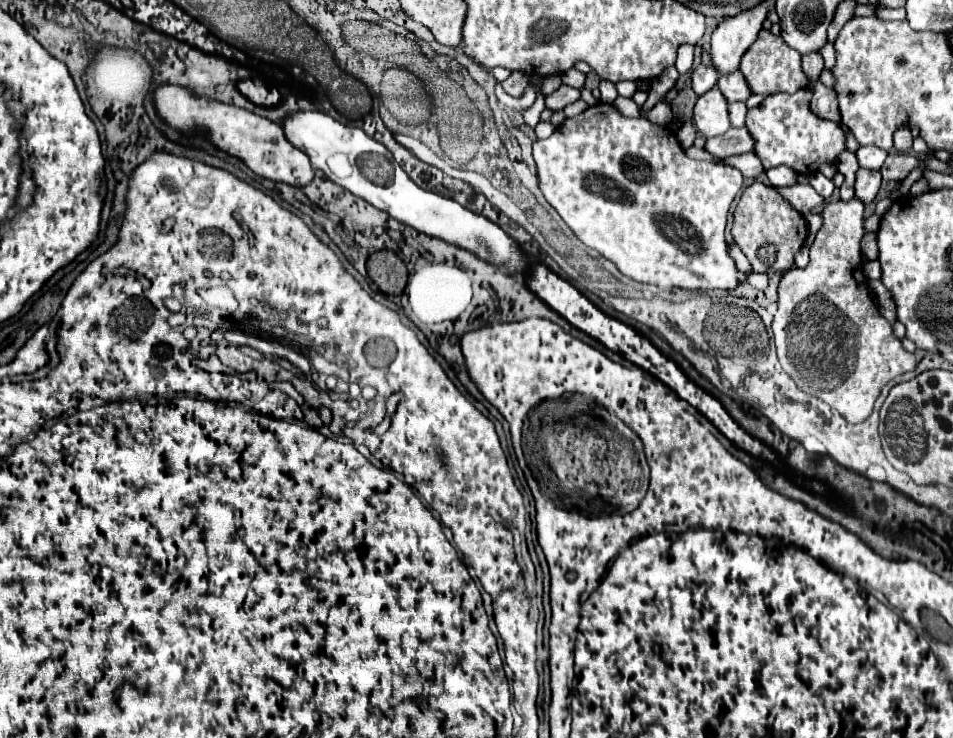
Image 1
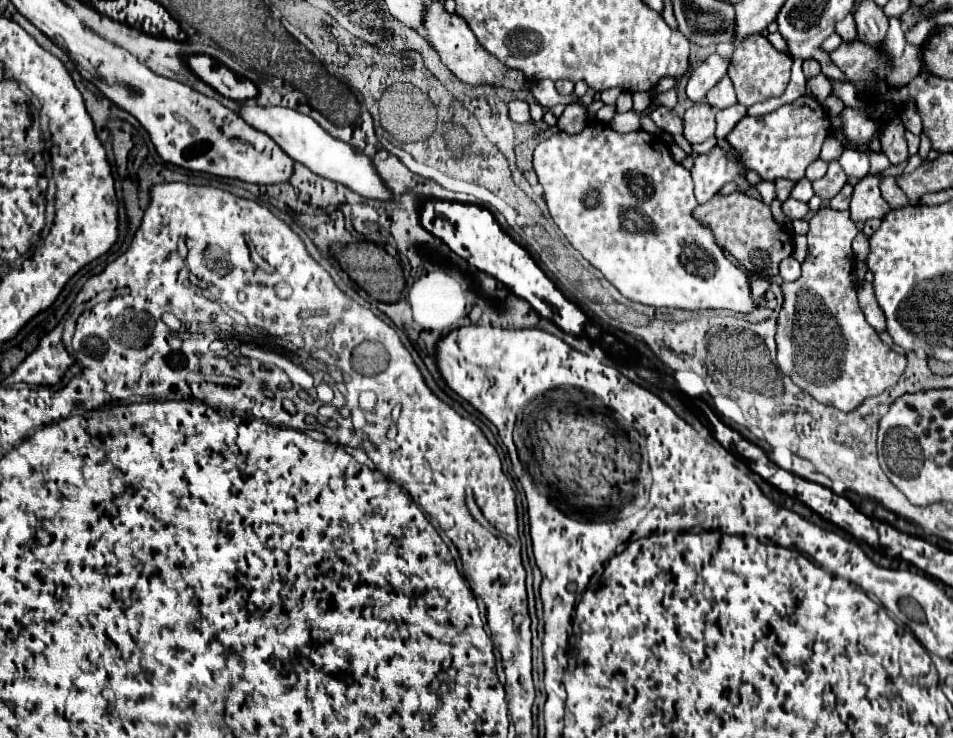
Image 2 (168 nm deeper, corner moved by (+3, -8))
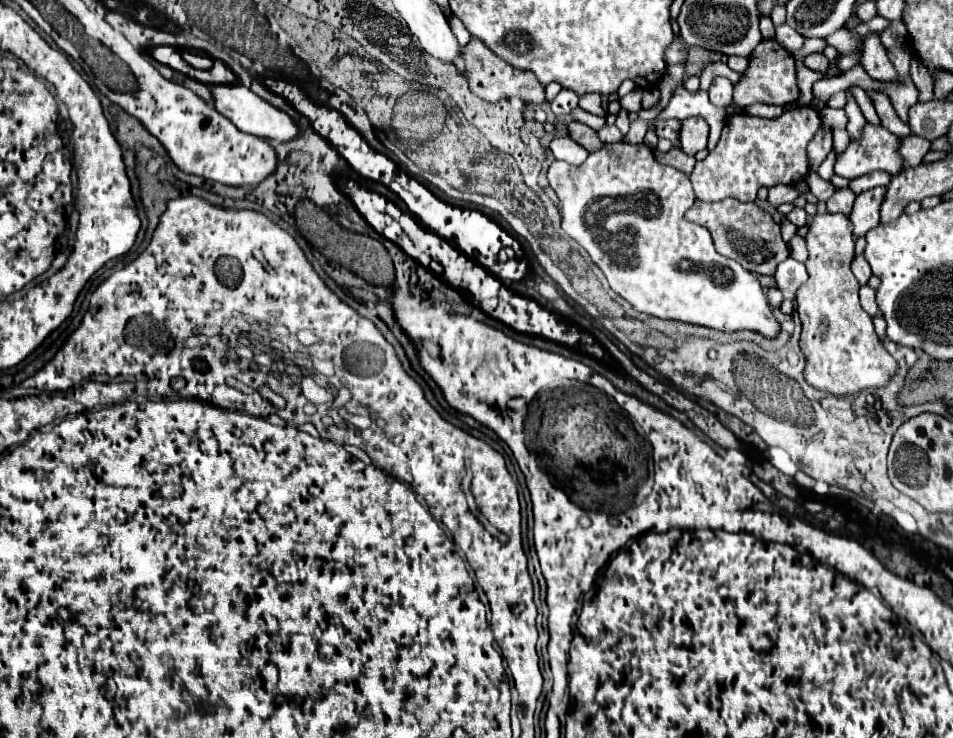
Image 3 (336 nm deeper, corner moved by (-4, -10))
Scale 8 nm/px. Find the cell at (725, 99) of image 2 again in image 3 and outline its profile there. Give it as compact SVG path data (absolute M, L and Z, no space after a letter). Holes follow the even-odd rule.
M716 78L708 90L710 102L720 108L730 108L732 106L732 90L734 90L734 84L728 78Z

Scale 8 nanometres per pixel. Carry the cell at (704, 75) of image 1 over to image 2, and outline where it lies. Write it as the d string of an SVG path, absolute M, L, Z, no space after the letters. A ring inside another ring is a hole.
M719 54L707 56L703 64L691 70L687 82L687 96L693 102L703 102L705 94L727 74L727 66L729 66L729 58Z

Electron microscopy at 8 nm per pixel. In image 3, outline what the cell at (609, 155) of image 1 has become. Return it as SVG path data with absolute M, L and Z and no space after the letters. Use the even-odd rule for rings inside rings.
M628 142L604 144L602 150L590 152L580 166L554 160L548 170L548 182L560 198L562 230L590 254L592 262L604 272L610 288L628 300L638 312L656 318L702 324L722 332L746 328L762 332L768 338L778 334L780 324L768 310L768 300L756 274L718 254L710 232L706 228L692 228L692 224L684 220L686 210L696 202L692 182L684 172L660 164L650 146ZM586 214L592 214L596 222L586 222Z

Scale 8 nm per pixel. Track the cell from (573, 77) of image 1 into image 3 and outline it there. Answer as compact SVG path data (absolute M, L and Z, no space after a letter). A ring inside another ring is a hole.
M564 88L564 90L554 98L554 102L552 102L550 106L552 106L552 112L556 114L556 118L562 120L564 116L568 116L568 112L570 112L572 108L578 106L578 100L580 100L580 96L578 96L574 90L566 90L566 88Z

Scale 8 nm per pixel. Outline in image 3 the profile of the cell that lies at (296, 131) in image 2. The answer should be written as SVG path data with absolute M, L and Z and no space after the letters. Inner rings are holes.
M212 86L212 96L214 96L214 106L220 114L224 114L230 122L234 122L238 126L238 130L248 132L248 134L256 134L260 138L270 138L276 142L292 142L294 138L300 138L304 126L296 124L286 112L278 110L276 106L272 106L270 102L262 100L260 96L256 96L252 90L248 90L246 86Z

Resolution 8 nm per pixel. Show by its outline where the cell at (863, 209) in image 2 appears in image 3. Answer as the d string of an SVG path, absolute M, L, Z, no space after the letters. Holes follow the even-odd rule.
M880 186L876 190L868 190L856 196L856 204L850 214L850 220L854 224L854 234L858 238L866 236L872 228L878 226L882 198L886 198L886 188Z

